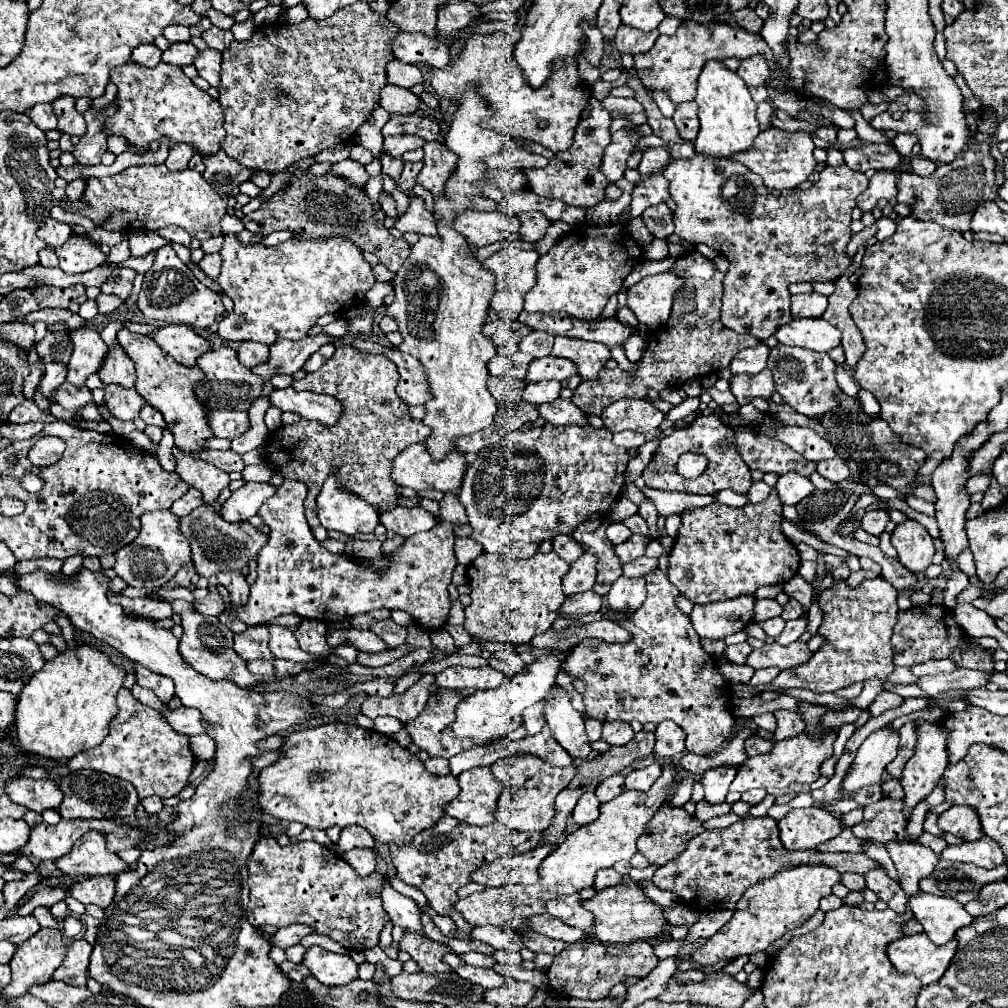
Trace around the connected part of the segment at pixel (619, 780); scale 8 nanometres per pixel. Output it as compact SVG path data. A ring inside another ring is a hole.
M614 774L608 780L604 780L604 784L600 784L600 788L596 788L596 798L600 802L608 802L608 800L616 798L618 794L622 794L622 790L624 790L624 776Z

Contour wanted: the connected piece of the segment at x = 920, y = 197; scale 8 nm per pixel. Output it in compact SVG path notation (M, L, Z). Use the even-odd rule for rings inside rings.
M990 140L976 144L978 152L968 152L968 156L958 156L954 162L936 168L936 172L930 176L900 172L896 178L898 202L908 204L912 208L914 220L934 220L936 224L956 232L970 230L968 222L972 218L972 212L976 212L980 204L994 200L998 196L998 186L994 180L996 162L988 152L988 144Z

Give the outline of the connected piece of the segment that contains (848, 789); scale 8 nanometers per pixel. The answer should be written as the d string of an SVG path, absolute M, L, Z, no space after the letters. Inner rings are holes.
M882 728L870 734L858 748L856 758L850 764L850 768L846 770L842 792L850 796L850 794L856 794L864 786L880 782L886 764L896 758L896 748L898 748L896 732Z

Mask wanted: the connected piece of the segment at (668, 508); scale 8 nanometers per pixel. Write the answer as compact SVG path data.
M648 486L642 492L656 504L658 514L664 518L672 514L682 514L686 508L704 508L708 502L714 502L712 496L694 496L686 492L664 492L664 490L652 490Z

